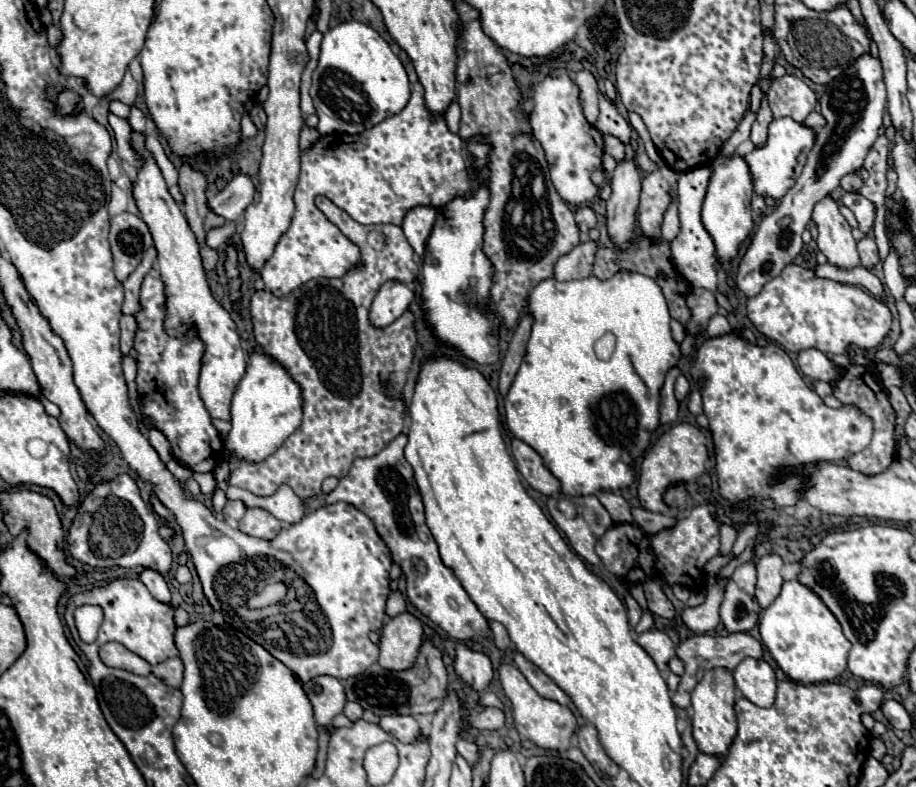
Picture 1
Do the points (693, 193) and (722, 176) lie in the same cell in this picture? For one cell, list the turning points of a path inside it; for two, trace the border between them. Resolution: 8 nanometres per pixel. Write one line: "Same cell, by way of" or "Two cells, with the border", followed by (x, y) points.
Two cells, with the border (713, 165), (706, 197), (702, 204), (701, 221), (714, 241), (716, 258), (721, 265)

